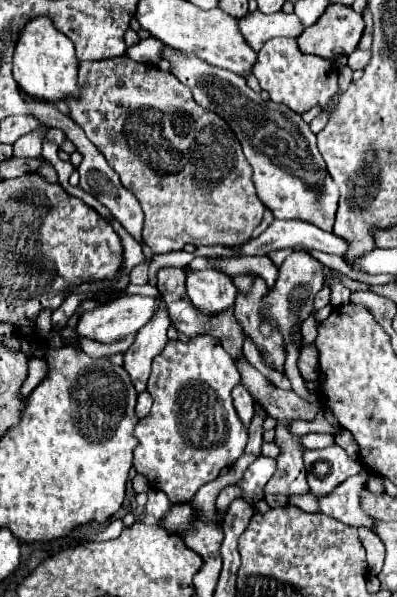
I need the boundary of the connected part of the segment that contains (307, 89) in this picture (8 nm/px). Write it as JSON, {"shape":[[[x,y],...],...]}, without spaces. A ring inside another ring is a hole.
{"shape":[[[271,38],[269,42],[263,44],[263,48],[257,54],[257,62],[253,66],[253,76],[259,80],[261,88],[269,92],[271,100],[277,104],[285,104],[291,110],[303,114],[309,108],[313,108],[315,104],[327,106],[327,102],[333,98],[333,94],[337,92],[337,68],[331,60],[323,60],[321,56],[311,56],[311,54],[303,54],[297,46],[297,38]]]}

